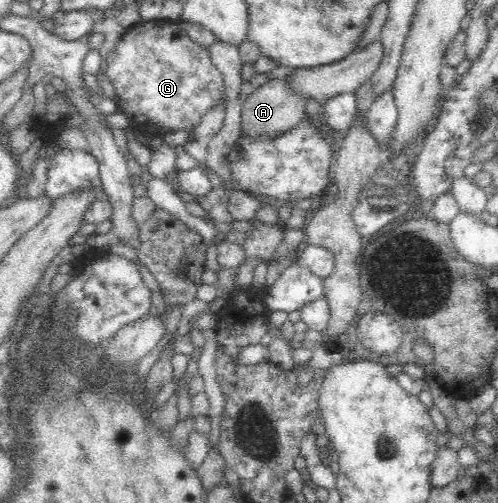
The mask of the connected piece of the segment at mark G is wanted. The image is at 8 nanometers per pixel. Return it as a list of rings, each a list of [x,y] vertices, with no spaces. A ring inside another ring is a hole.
[[[158,18],[131,25],[103,61],[103,67],[113,84],[117,107],[127,116],[129,127],[135,134],[165,135],[177,131],[194,133],[202,117],[213,106],[225,106],[223,76],[213,64],[210,51],[193,41],[177,20]]]

